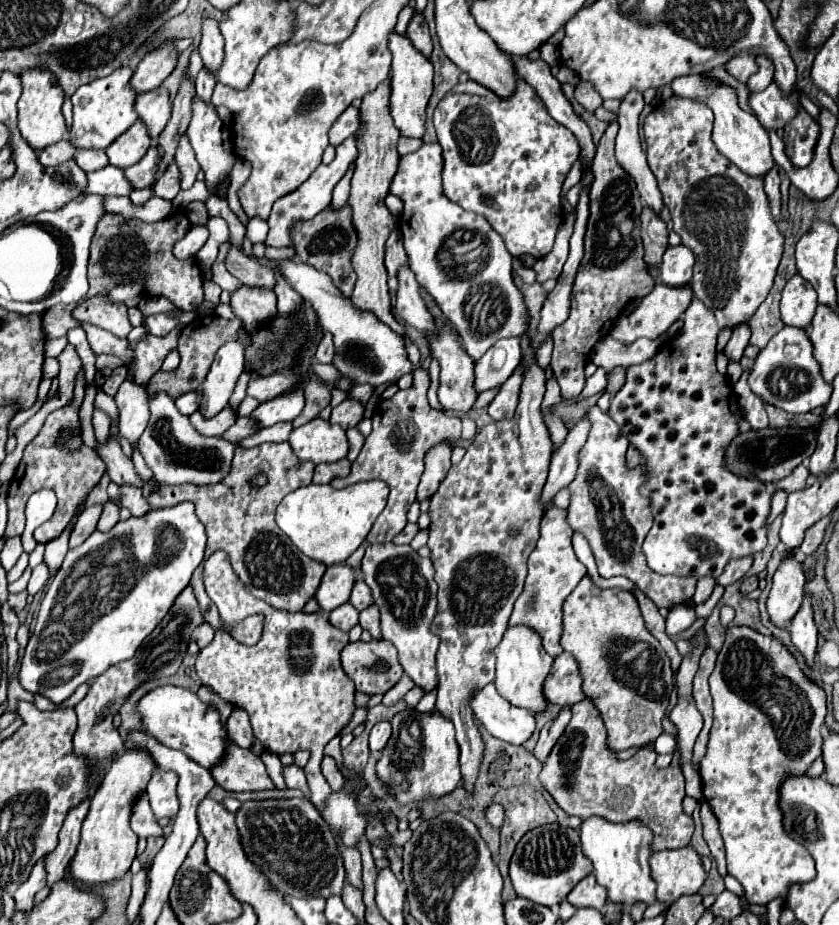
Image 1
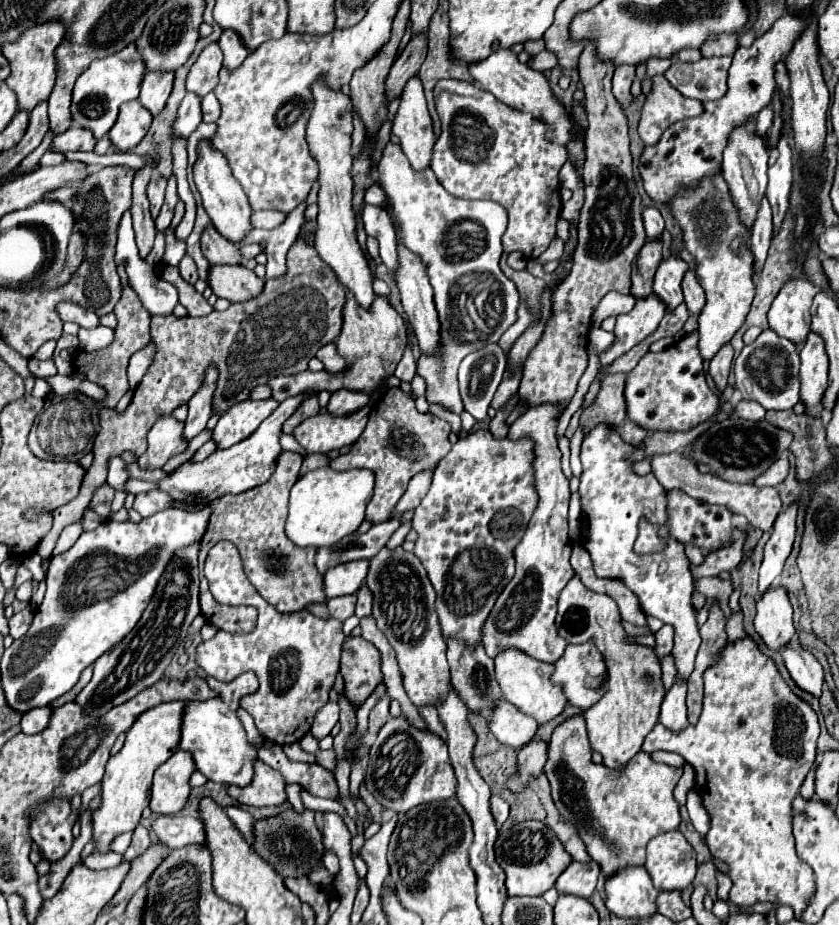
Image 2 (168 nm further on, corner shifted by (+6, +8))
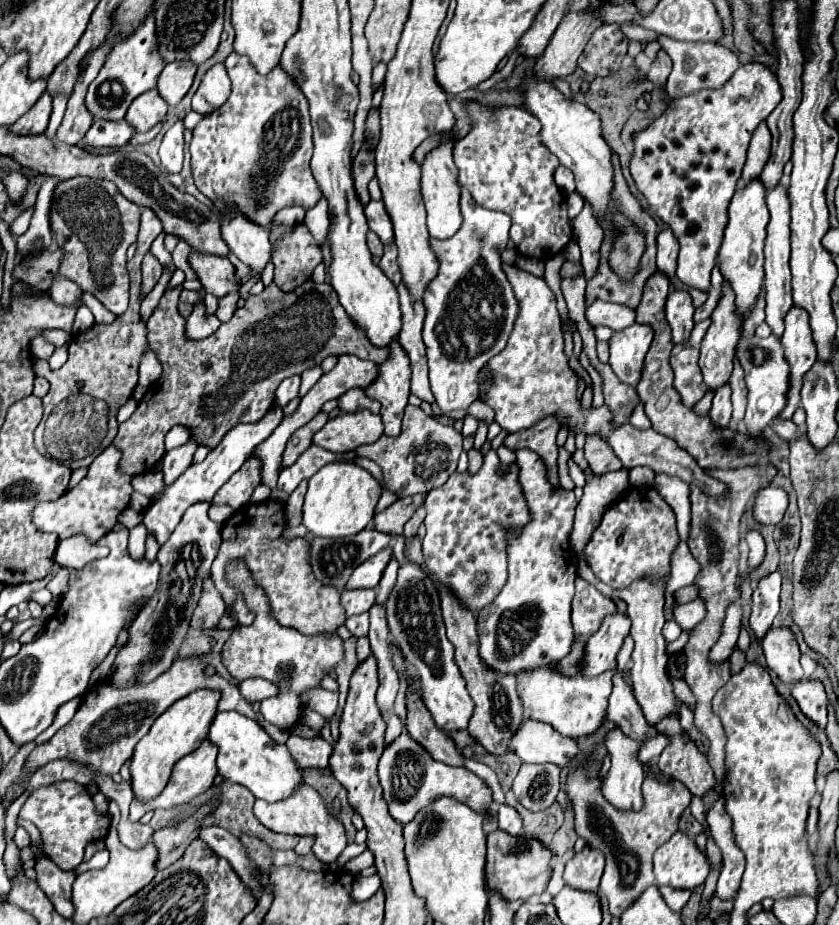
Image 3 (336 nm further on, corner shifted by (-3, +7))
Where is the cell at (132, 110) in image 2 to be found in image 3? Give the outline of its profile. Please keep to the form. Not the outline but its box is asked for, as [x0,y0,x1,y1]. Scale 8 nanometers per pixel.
[125,88,167,132]

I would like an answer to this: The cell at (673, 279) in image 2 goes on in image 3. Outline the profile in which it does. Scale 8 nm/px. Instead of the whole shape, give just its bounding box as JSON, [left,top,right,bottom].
[667,292,693,346]

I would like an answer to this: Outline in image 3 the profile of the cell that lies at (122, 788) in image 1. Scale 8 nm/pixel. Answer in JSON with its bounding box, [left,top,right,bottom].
[131,690,219,800]

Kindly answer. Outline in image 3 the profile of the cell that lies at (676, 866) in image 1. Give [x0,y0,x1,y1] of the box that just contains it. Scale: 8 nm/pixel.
[653,832,709,890]

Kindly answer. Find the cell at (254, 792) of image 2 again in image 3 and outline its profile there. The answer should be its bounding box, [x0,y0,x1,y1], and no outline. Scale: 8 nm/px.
[255,784,347,862]

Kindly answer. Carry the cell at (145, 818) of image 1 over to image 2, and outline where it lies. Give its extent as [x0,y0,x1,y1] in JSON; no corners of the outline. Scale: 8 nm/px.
[152,815,204,847]

